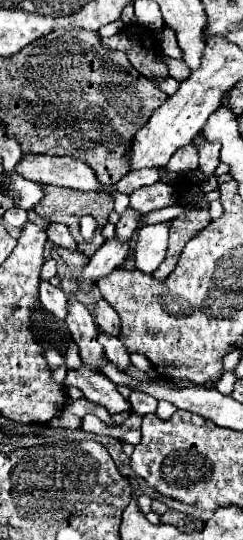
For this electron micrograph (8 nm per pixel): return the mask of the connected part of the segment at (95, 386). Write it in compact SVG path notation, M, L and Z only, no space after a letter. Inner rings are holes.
M85 365L77 371L69 371L65 377L65 385L79 387L89 401L105 407L111 415L131 411L131 403L119 395L115 383L111 383L103 373L95 373Z

